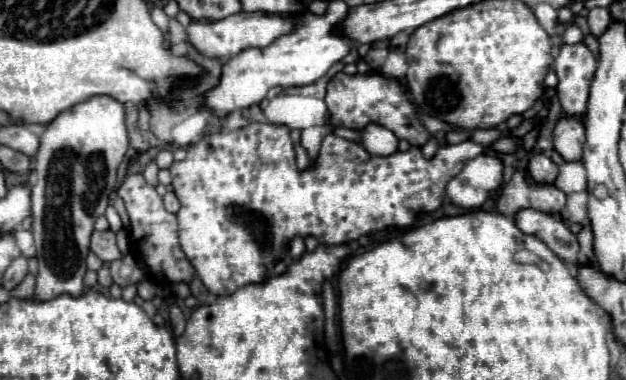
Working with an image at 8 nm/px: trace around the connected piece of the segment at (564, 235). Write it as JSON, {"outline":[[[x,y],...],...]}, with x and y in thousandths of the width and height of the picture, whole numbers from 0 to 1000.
{"outline":[[[856,550],[824,555],[824,566],[818,576],[831,608],[837,608],[843,618],[856,618],[898,687],[904,687],[914,703],[923,697],[927,645],[923,645],[920,618],[914,618],[901,587],[895,587],[895,582],[882,576],[882,566],[856,555]]]}

